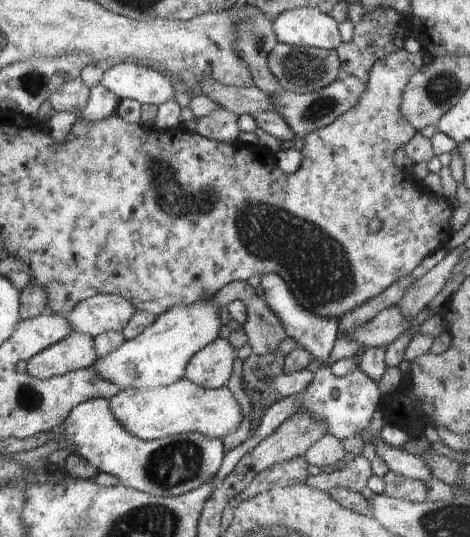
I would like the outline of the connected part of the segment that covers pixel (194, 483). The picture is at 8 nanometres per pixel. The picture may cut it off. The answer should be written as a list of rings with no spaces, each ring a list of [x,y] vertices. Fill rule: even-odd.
[[[90,399],[74,409],[66,421],[64,444],[92,461],[98,470],[120,479],[130,489],[166,498],[182,496],[210,483],[220,473],[226,457],[222,439],[202,433],[182,433],[158,440],[144,441],[126,431],[114,415],[110,399]]]

